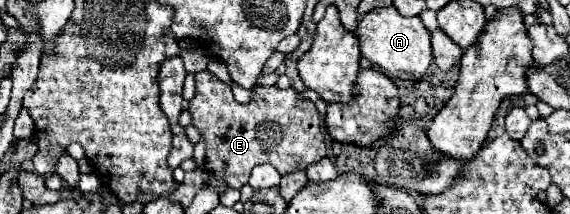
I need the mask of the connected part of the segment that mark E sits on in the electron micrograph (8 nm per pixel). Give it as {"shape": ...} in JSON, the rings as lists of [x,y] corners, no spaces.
{"shape":[[[209,70],[197,72],[195,82],[197,82],[197,92],[195,92],[193,100],[189,102],[189,112],[193,116],[193,124],[199,128],[201,136],[207,144],[207,164],[209,164],[209,168],[213,168],[213,172],[215,170],[221,172],[221,176],[225,176],[225,180],[231,188],[245,186],[251,170],[259,164],[271,164],[283,176],[283,174],[289,174],[293,170],[301,170],[301,168],[305,168],[313,162],[321,160],[323,156],[327,156],[327,144],[325,144],[325,136],[323,136],[323,130],[321,130],[319,112],[317,112],[315,104],[311,100],[303,100],[297,90],[293,90],[293,88],[281,90],[277,86],[259,86],[257,84],[253,88],[251,102],[249,104],[239,104],[233,98],[231,86],[221,82]]]}

